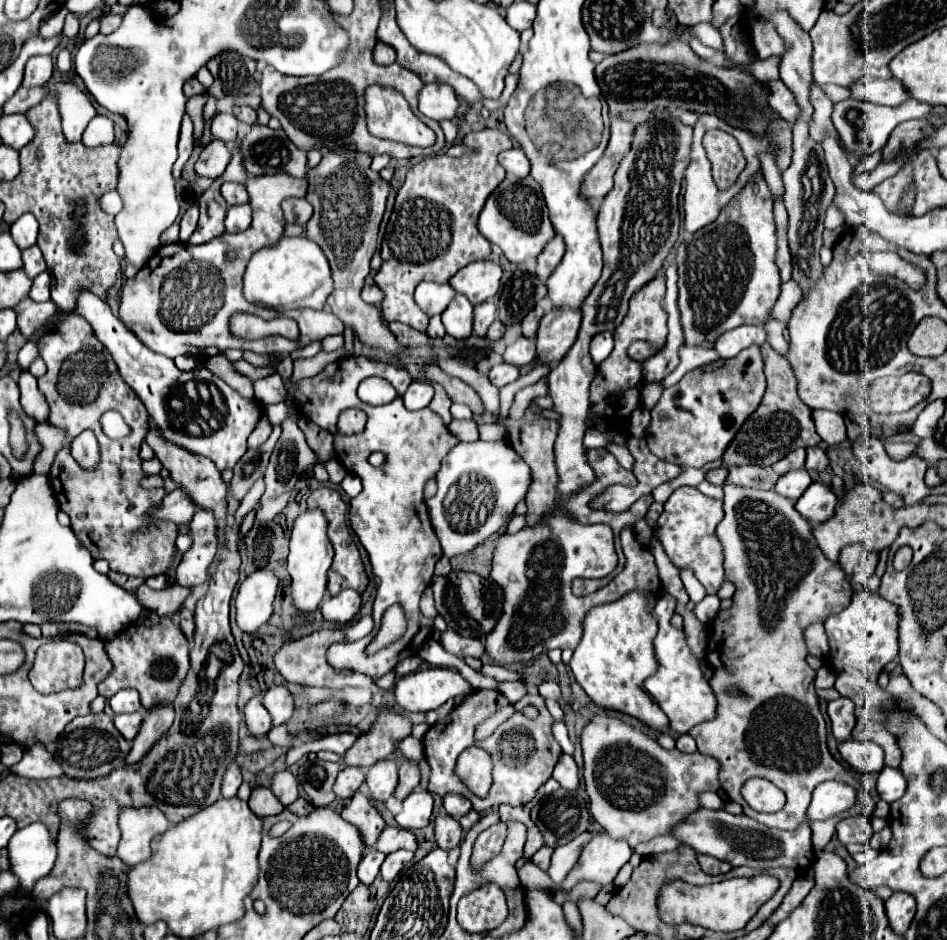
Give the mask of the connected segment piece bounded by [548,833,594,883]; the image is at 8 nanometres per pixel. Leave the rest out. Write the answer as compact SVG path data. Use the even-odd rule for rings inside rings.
M582 833L582 835L574 837L570 843L554 849L554 853L552 853L552 865L548 869L548 875L550 875L550 879L554 883L562 883L564 881L564 877L576 865L578 857L580 857L580 851L584 849L584 845L588 841L592 841L592 837L594 837L594 833Z

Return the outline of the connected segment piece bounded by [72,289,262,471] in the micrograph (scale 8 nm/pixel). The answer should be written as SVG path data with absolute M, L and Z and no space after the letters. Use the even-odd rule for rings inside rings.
M86 289L80 291L72 313L82 315L92 325L94 335L110 351L114 363L118 365L120 377L146 405L152 423L158 427L158 433L166 441L172 441L174 445L180 445L190 453L208 457L220 471L232 469L238 463L238 459L246 453L246 439L254 431L262 415L260 405L254 399L244 399L242 395L238 395L208 367L180 371L172 359L152 353L122 325L118 317L114 317L106 301L94 297L94 293ZM200 383L206 385L210 391L208 403L200 395Z

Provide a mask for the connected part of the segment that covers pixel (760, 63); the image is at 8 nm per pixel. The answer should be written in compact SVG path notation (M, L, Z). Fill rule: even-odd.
M771 56L768 59L757 59L750 65L744 65L744 67L736 67L744 72L749 72L760 82L769 82L777 80L779 76L779 63L780 59L777 56Z

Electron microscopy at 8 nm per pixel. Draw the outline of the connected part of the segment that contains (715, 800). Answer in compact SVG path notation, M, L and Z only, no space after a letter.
M700 793L700 803L708 809L722 809L722 799L718 793Z

